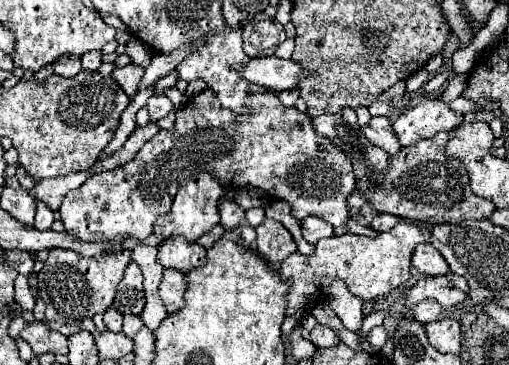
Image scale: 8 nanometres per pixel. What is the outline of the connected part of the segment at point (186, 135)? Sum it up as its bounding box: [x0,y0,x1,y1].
[59,88,355,242]

